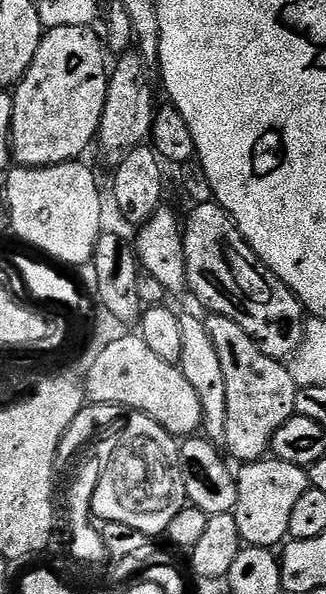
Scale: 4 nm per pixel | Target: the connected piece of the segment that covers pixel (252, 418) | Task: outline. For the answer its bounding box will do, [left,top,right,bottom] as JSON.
[206,313,296,462]

